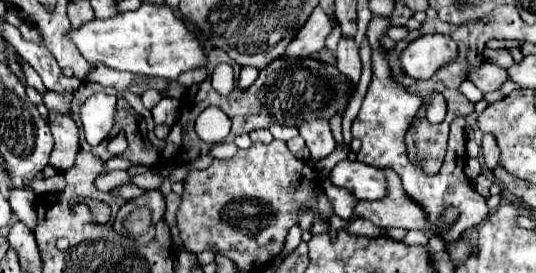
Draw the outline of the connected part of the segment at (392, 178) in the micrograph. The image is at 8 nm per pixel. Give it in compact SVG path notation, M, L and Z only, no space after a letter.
M383 168L389 192L385 194L385 200L373 200L373 202L357 202L353 208L353 214L357 218L365 218L379 228L405 228L405 230L423 230L431 234L431 224L425 218L425 212L405 196L401 188L401 178L393 168Z

